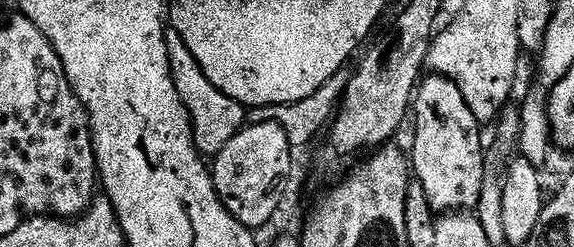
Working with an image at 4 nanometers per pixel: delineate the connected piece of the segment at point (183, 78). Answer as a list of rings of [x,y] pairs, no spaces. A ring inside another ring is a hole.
[[[168,29],[165,34],[165,41],[168,46],[168,58],[170,76],[175,82],[176,92],[180,94],[185,109],[189,114],[189,120],[193,126],[193,140],[196,148],[203,156],[216,156],[221,152],[223,146],[244,127],[246,123],[246,107],[238,103],[237,100],[223,95],[218,88],[211,83],[203,74],[202,68],[195,62],[194,55],[187,50],[186,43],[177,31]]]

